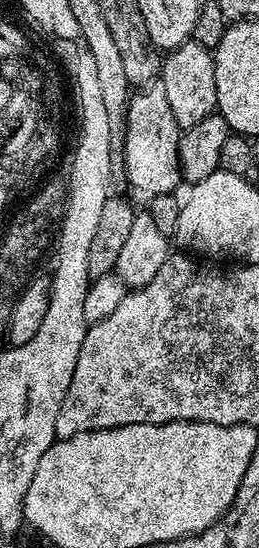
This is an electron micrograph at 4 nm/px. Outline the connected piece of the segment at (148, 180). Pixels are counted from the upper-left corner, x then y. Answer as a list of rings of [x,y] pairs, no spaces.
[[[145,86],[140,90],[134,91],[129,97],[129,106],[127,109],[127,127],[125,134],[125,146],[123,155],[125,155],[125,176],[129,179],[130,184],[137,192],[146,192],[146,197],[152,198],[155,196],[168,196],[176,193],[177,187],[182,187],[183,181],[181,178],[181,163],[179,162],[179,146],[181,145],[181,133],[183,129],[175,122],[175,114],[171,114],[171,102],[167,102],[167,94],[160,86]]]

